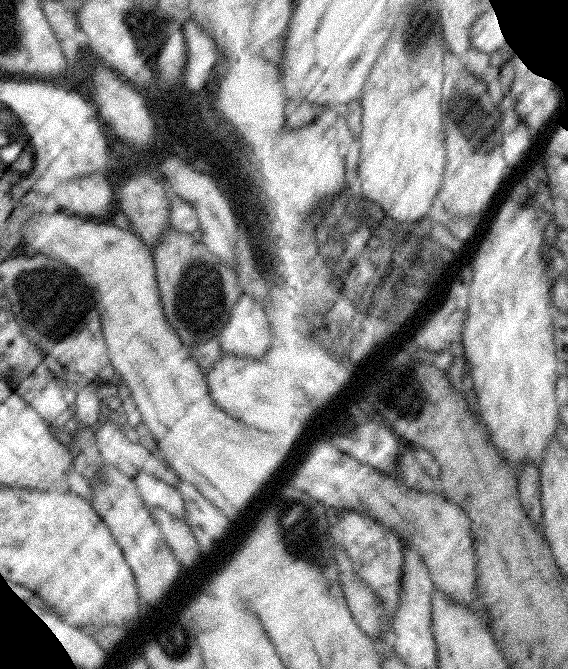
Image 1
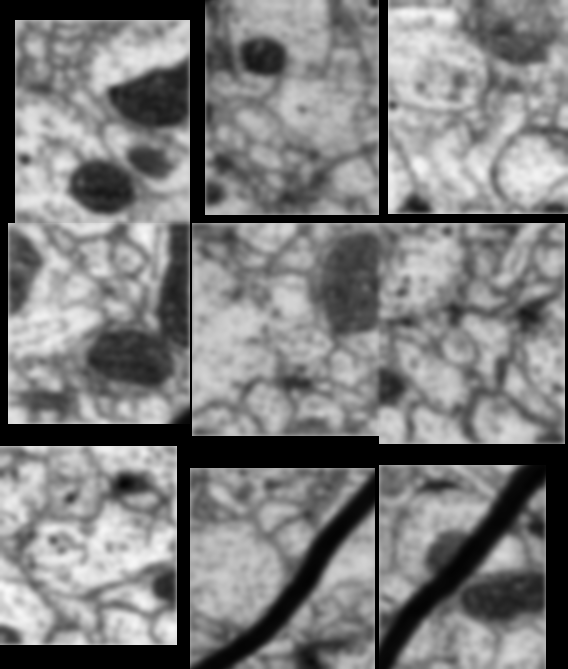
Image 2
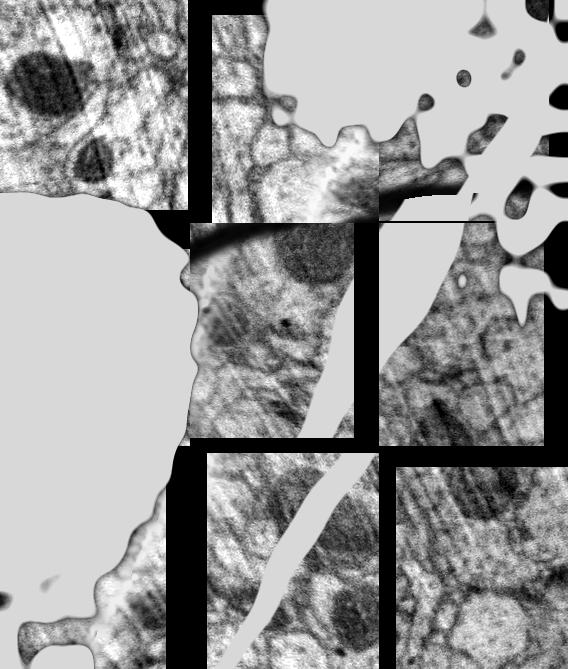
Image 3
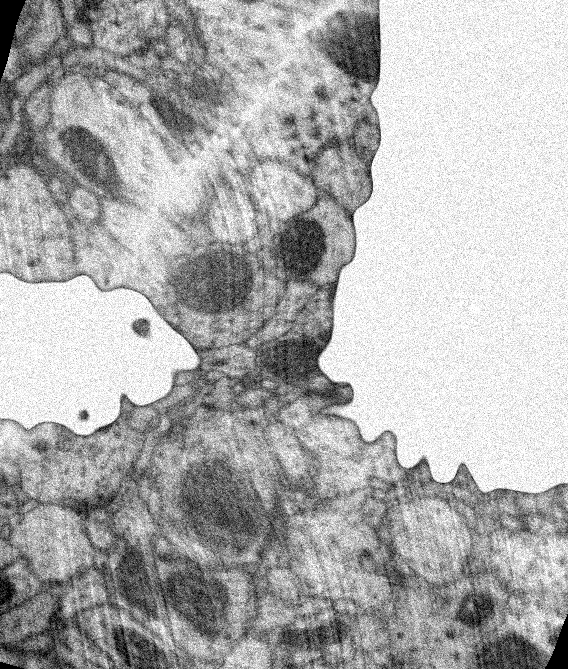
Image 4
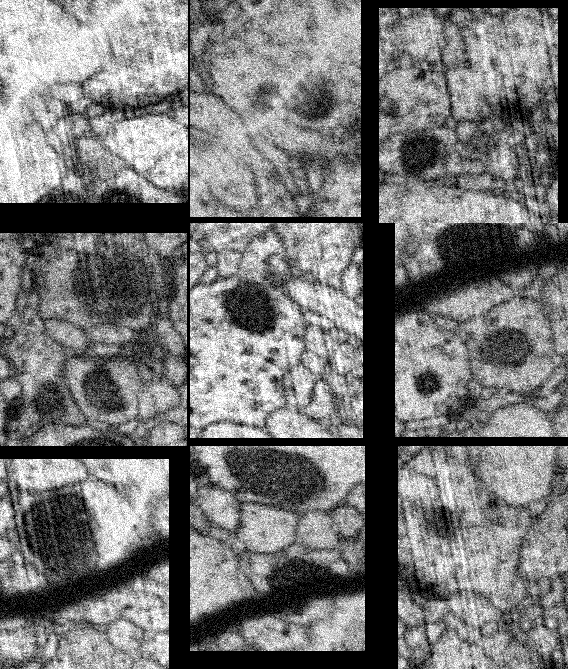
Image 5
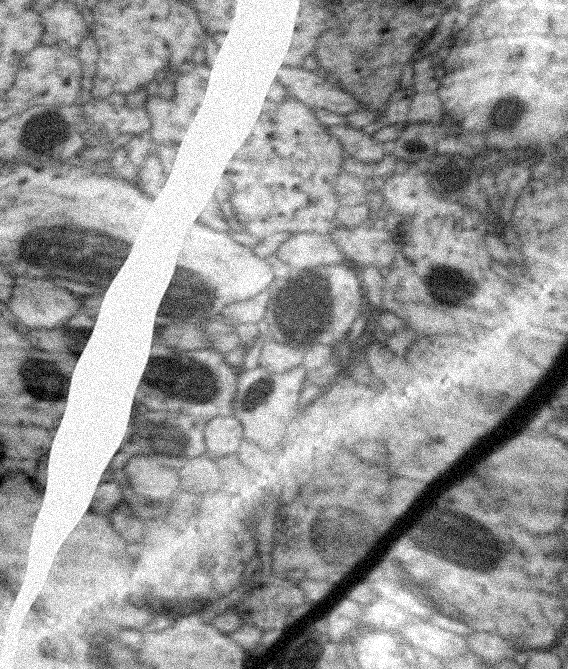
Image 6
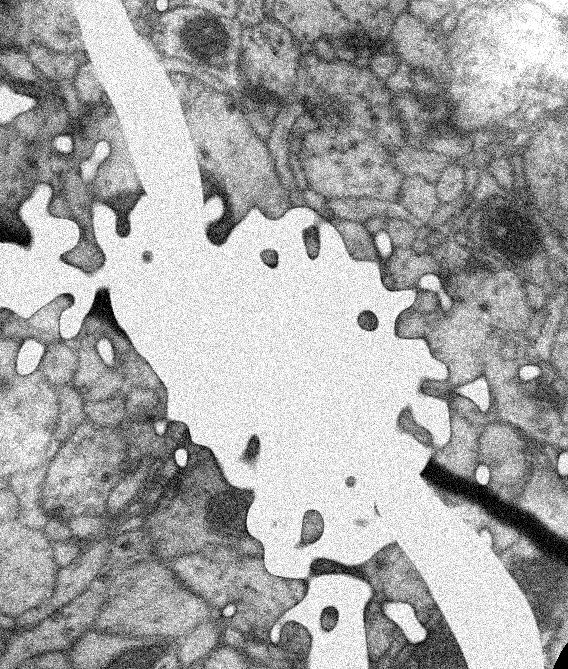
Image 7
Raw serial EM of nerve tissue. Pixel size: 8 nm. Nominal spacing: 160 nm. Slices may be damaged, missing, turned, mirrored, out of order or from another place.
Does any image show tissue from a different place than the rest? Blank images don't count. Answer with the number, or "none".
1

